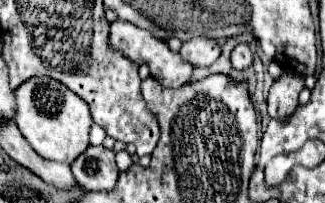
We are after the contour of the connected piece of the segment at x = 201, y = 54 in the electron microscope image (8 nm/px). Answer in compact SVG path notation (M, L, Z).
M193 37L189 41L183 43L179 55L189 61L193 67L209 67L217 57L219 57L221 49L217 45L217 41L205 39L205 37Z

